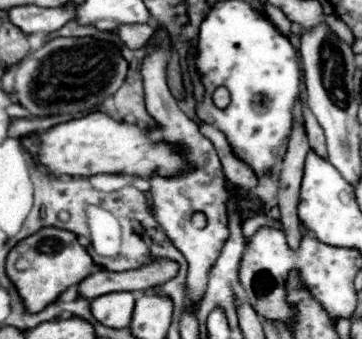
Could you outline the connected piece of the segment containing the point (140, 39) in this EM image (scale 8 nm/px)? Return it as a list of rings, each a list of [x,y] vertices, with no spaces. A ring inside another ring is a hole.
[[[144,23],[144,25],[122,25],[122,27],[116,29],[118,37],[120,37],[130,49],[140,49],[140,47],[144,47],[144,45],[150,41],[150,37],[154,35],[154,31],[156,31],[156,25],[152,25],[152,23]]]

